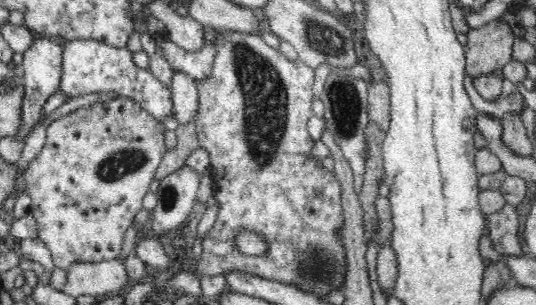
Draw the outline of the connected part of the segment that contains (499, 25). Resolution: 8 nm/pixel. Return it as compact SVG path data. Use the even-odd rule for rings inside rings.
M505 16L480 29L469 29L465 47L466 75L475 78L510 63L516 38L512 31Z

